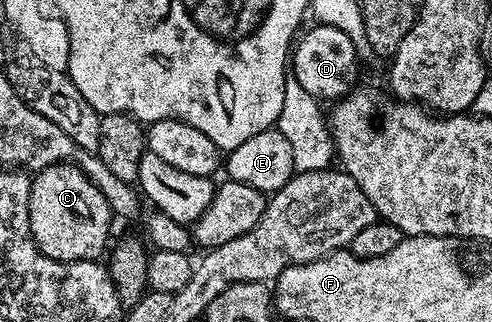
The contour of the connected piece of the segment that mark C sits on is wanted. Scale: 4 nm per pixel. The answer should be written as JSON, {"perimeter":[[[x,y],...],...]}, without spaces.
{"perimeter":[[[69,162],[53,164],[52,166],[42,169],[41,172],[37,173],[37,175],[31,179],[30,229],[32,230],[32,238],[36,242],[36,246],[48,258],[52,258],[53,260],[98,260],[99,257],[101,257],[101,252],[104,250],[106,252],[108,248],[106,243],[108,243],[110,240],[110,220],[112,221],[112,213],[110,211],[110,207],[108,206],[108,202],[104,198],[104,194],[100,194],[98,187],[96,187],[93,182],[89,180],[88,177],[86,177],[77,166],[75,166],[75,164]]]}

